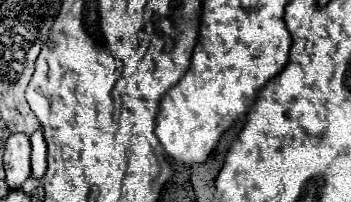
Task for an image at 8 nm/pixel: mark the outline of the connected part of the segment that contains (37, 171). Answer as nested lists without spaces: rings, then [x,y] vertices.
[[[32,133],[32,177],[40,179],[46,173],[46,141],[42,133]]]

